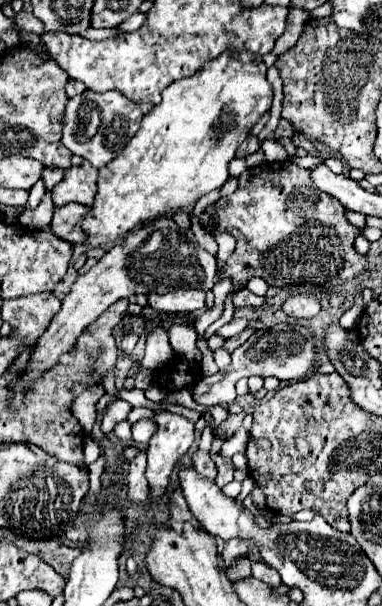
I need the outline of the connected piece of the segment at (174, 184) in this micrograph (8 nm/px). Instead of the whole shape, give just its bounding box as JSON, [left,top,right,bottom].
[82,50,272,248]

